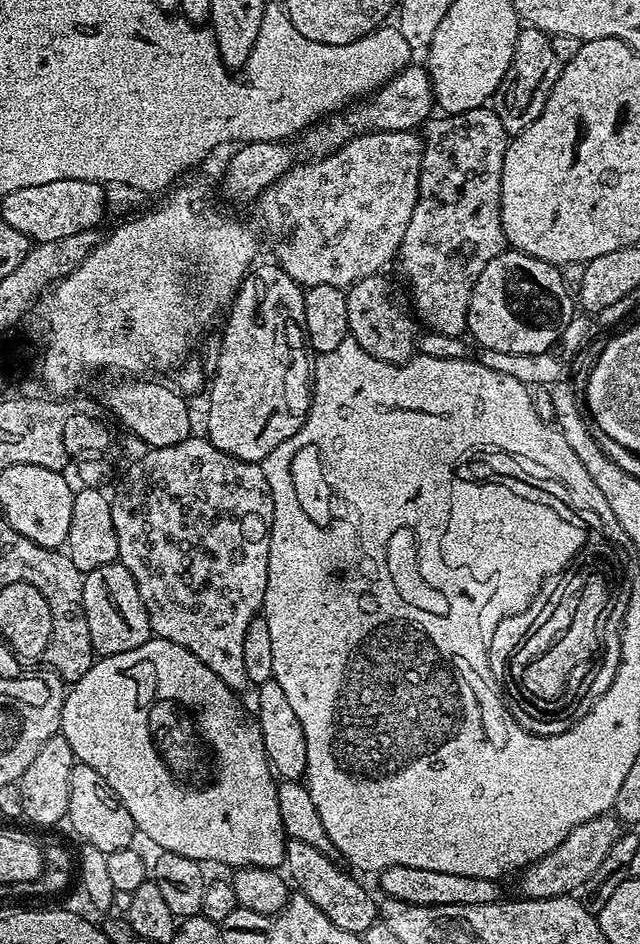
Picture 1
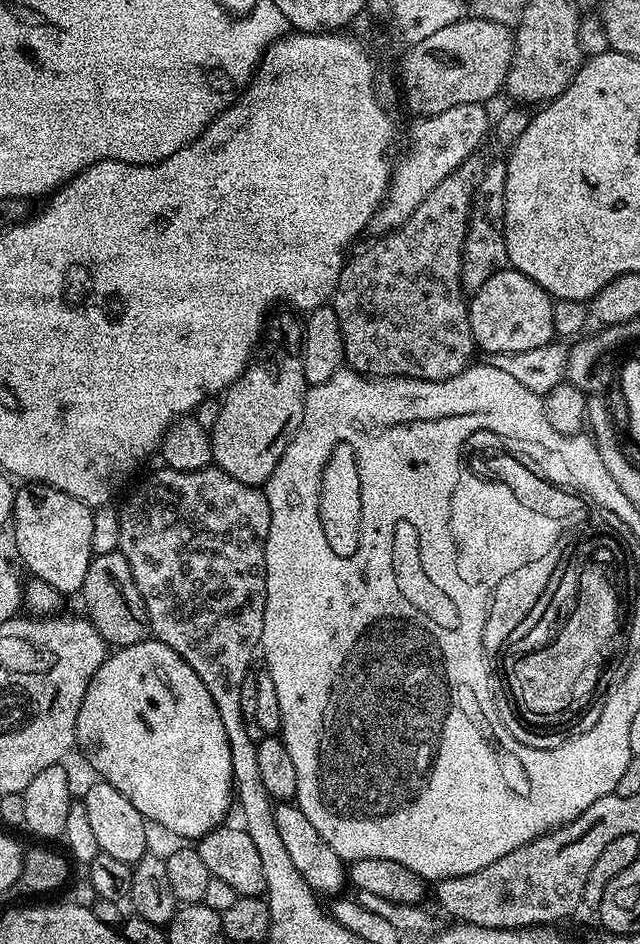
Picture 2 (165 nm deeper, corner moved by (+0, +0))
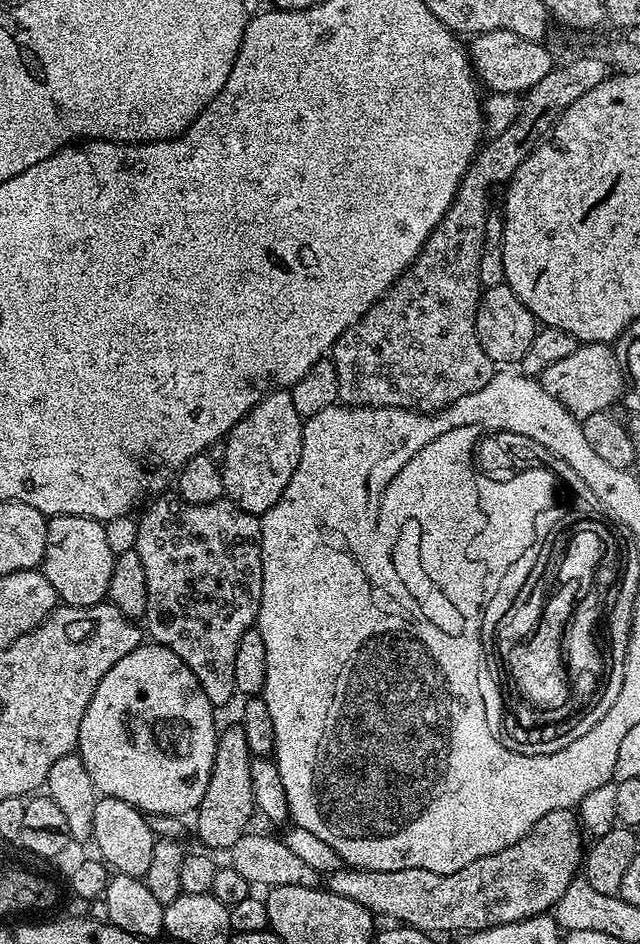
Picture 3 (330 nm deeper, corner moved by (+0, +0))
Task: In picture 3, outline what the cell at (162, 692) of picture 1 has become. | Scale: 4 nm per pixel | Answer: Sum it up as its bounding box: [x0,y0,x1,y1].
[78,642,218,818]

